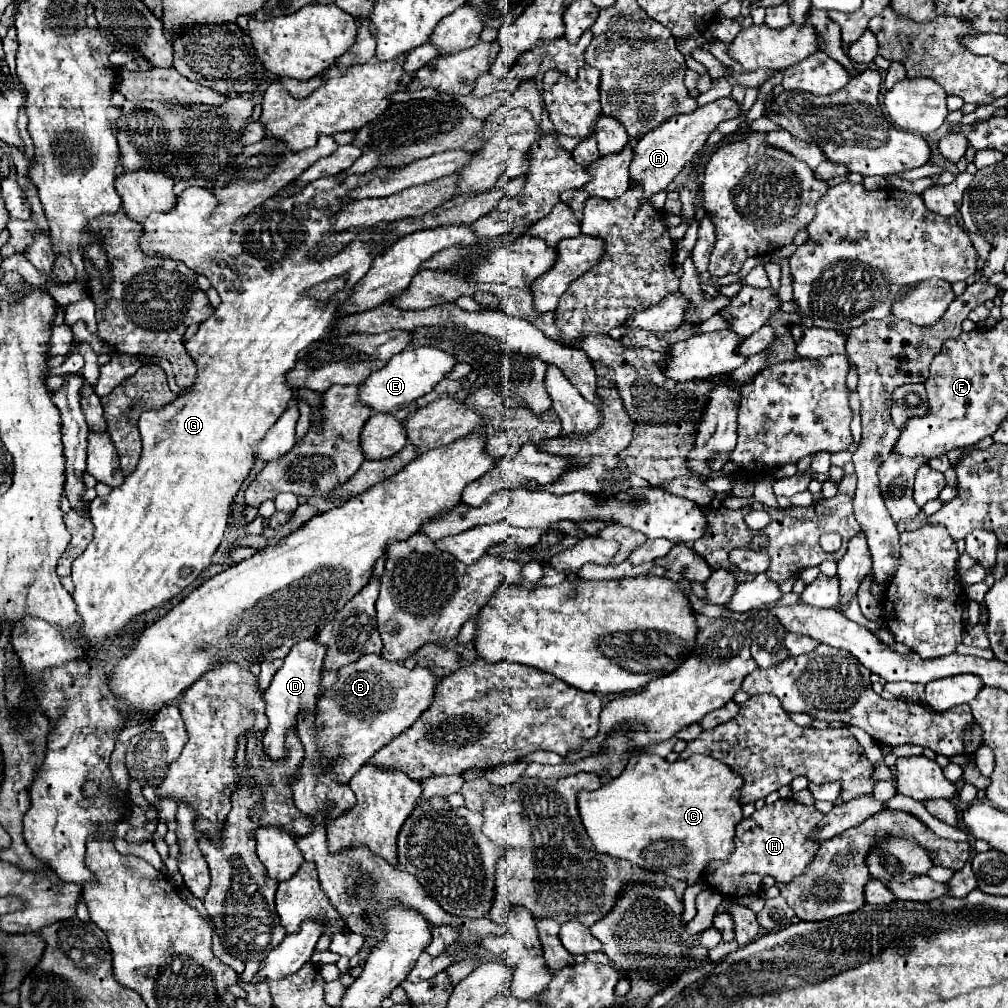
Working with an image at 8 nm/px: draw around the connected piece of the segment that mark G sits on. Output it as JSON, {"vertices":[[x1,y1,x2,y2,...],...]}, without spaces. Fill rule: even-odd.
{"vertices":[[376,168,362,176,348,176,340,184,336,176,314,180,298,194,286,198,268,198,262,206,254,208,248,216,236,220,230,226,212,226,208,222,216,208,216,198,210,190,192,186,178,196,178,202,170,212,150,214,148,220,142,222,140,250,144,250,146,256,158,254,184,262,190,270,210,280,222,302,214,314,200,324,198,332,184,344,186,352,198,368,196,382,184,396,178,396,168,406,142,412,138,420,142,458,138,460,136,470,108,496,98,496,90,502,94,538,84,554,80,554,72,564,72,578,76,582,72,598,78,606,78,614,82,616,82,626,60,630,40,618,24,618,24,622,12,630,12,648,30,676,34,672,42,672,44,668,62,666,68,660,94,656,94,650,86,652,74,648,72,644,84,642,94,646,106,638,116,638,134,616,178,596,200,576,204,568,210,566,212,554,216,552,228,528,230,506,254,466,254,450,264,434,280,418,280,414,288,408,288,402,294,396,292,388,286,386,286,372,294,368,300,350,328,334,336,320,338,302,350,294,352,286,368,272,372,258,380,254,386,244,354,240,336,256,328,256,324,260,308,258,314,254,316,244,328,236,328,232,332,232,330,218,350,202,346,198,348,190,354,190,376,176,384,178,392,170,396,168],[344,272,350,274,346,288,338,292,328,306,322,306,304,294,306,288,326,282,334,276,342,276]]}

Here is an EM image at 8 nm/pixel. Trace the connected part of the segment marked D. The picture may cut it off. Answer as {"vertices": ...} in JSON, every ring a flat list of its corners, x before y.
{"vertices":[[314,638,298,642,290,650,290,654,284,658,282,668,276,672,268,690,264,692,266,716,268,716,270,724,264,732,262,744,264,744,264,752,268,758,284,758,286,756,286,746,284,746,286,732,296,728,300,710,312,710,312,706,316,704,316,700,318,700,316,690,320,690,320,670,324,664,324,654,326,654,326,648,322,644,318,644]]}

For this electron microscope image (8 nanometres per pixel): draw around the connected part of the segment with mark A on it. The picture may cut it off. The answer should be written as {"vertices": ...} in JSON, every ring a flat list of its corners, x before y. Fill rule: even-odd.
{"vertices":[[720,98,712,104,700,106,692,114,678,114,676,118,670,118,660,128,644,134,634,146,632,146,632,164,630,164,630,178,632,188,640,186,644,190,644,198,650,198,652,194,666,190,666,186,674,180,674,176,692,162,694,154,704,146,706,138,714,132,714,128,730,118,740,116,740,106,732,98]]}

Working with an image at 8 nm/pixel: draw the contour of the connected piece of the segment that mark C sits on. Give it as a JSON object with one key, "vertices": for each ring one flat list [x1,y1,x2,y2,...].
{"vertices":[[634,754,618,778,612,778,598,790,578,792,578,812,598,852,628,860,642,870,686,878,688,884,694,884,708,862,724,860,734,850,734,828,742,820,742,806,738,804,740,786,742,778,738,774,704,754,692,754,688,760,672,764,654,754]]}

